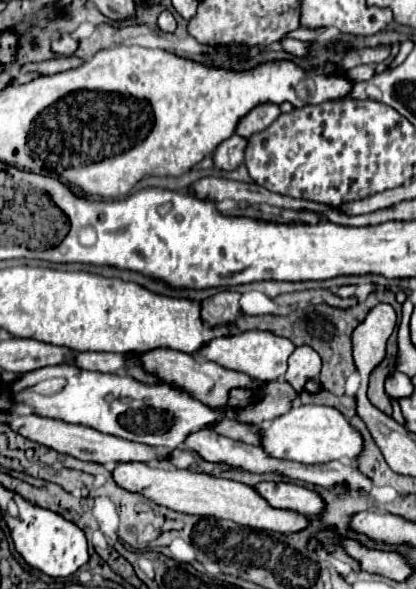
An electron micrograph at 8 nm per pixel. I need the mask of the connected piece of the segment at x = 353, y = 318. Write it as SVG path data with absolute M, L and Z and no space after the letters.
M382 290L382 292L372 292L368 294L368 298L364 302L358 302L356 306L352 308L332 308L328 304L308 304L304 310L294 310L286 316L276 316L276 314L260 314L260 316L250 316L250 314L240 314L238 320L234 322L238 330L268 330L268 332L274 332L278 336L284 336L284 338L290 338L296 346L300 344L308 344L312 346L320 358L322 358L322 372L320 372L320 384L336 394L336 396L342 396L344 394L344 382L346 378L356 370L352 368L352 340L350 340L350 334L352 334L352 328L356 328L356 324L360 324L360 320L364 320L364 316L368 314L368 308L380 304L380 302L388 302L392 304L396 310L400 308L394 294L388 292L388 290Z

